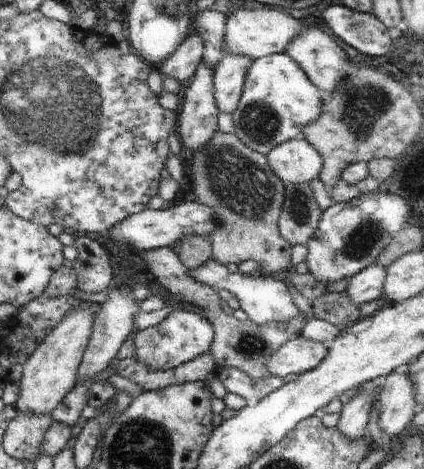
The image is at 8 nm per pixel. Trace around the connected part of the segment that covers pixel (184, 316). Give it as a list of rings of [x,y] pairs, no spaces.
[[[189,310],[172,311],[161,323],[132,335],[136,344],[136,358],[151,371],[169,371],[208,353],[213,344],[214,330],[200,314]]]

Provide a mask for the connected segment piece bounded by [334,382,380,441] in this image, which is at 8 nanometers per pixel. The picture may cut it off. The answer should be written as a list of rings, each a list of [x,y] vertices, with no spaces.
[[[377,382],[361,384],[358,388],[358,394],[353,396],[346,404],[342,404],[339,422],[334,427],[342,438],[349,441],[370,438],[367,428],[368,414],[372,401],[377,399],[375,388],[379,386]]]

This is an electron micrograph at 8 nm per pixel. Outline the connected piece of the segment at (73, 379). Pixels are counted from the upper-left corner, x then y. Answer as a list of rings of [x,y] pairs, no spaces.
[[[89,307],[71,309],[50,336],[38,347],[24,367],[20,382],[20,394],[14,406],[18,414],[46,414],[53,412],[74,390],[78,380],[78,369],[83,363],[95,327],[97,311]]]

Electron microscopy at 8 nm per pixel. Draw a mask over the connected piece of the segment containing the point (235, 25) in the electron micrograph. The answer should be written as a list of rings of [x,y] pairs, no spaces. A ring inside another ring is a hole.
[[[275,7],[255,8],[253,10],[235,10],[224,21],[223,39],[220,52],[223,55],[242,55],[249,59],[267,57],[274,53],[284,53],[285,46],[303,28],[299,22]]]

